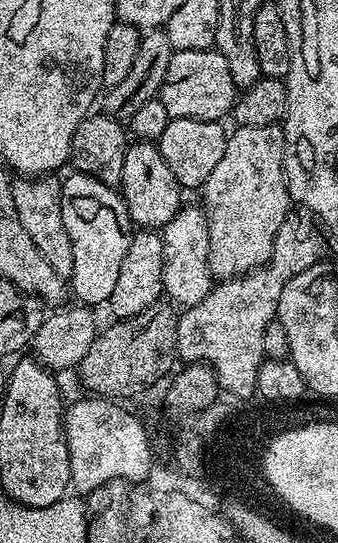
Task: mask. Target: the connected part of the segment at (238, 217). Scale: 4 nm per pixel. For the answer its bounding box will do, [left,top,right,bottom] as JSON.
[204,124,292,278]

